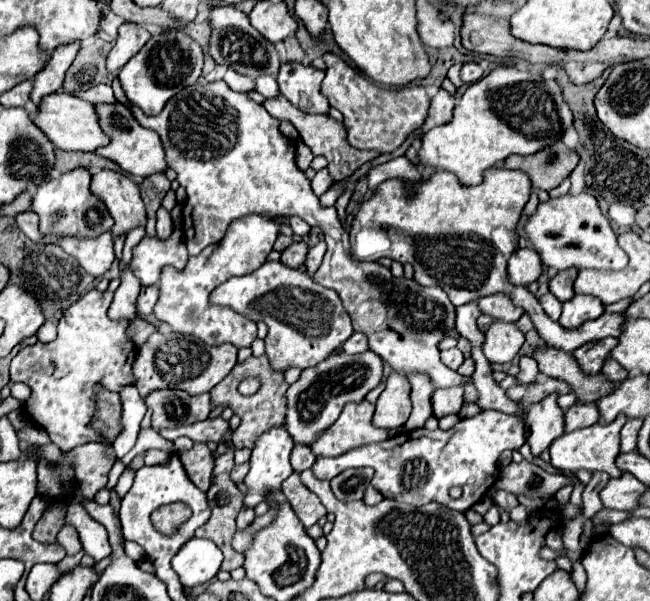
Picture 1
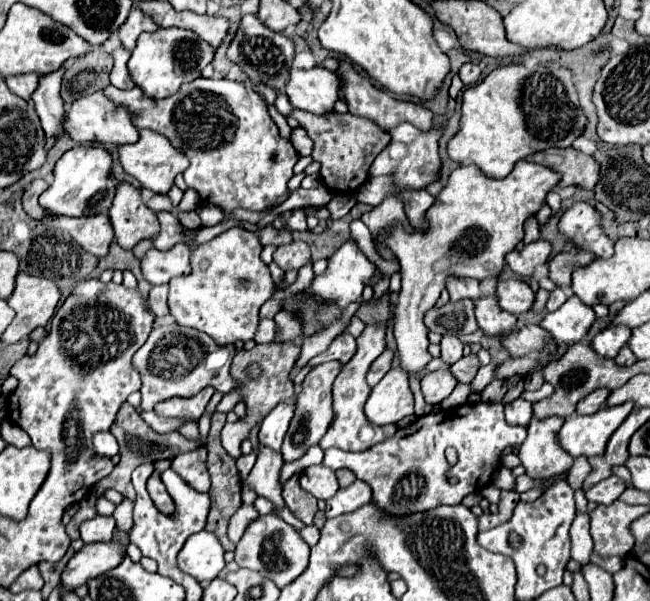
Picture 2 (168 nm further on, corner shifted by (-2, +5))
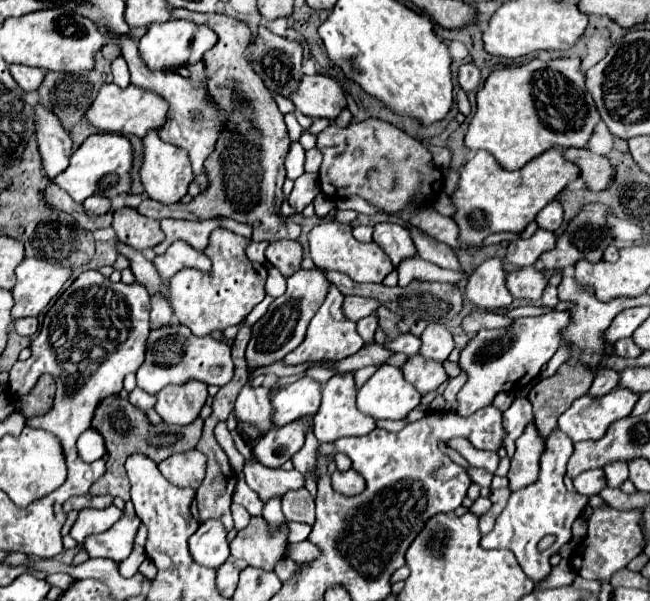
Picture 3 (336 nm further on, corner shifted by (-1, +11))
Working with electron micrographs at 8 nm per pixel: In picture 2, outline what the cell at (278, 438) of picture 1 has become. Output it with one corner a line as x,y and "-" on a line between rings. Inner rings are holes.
290,397
282,403
278,403
262,421
260,425
260,433
258,433
258,439
260,443
268,445
268,447
274,447
276,451
280,451
280,445
282,445
282,439
288,431
288,425
290,425
290,419
294,417
294,409
296,409
296,397

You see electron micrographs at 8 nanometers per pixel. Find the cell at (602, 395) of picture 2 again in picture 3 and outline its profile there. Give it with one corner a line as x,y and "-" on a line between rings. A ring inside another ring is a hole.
601,369
601,371
597,371
595,381
593,381
593,385
591,385
591,389
589,389
587,395
591,395
591,397
603,397
603,395
611,393
617,387
617,383
619,383
619,373
617,371
613,371
613,369

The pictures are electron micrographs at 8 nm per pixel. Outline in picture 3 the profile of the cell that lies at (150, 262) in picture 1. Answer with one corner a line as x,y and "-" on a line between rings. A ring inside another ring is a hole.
175,241
163,255
157,255
153,259
153,265
159,271
163,281
169,281
177,271
181,271
185,267
195,267
201,271
211,269
209,257
203,253
197,253
197,249
193,249
185,241

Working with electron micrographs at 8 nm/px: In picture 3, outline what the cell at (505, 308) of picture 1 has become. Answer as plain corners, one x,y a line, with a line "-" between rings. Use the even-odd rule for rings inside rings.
523,267
507,273
507,289
515,299
539,301
545,287
547,287
547,279
535,267

